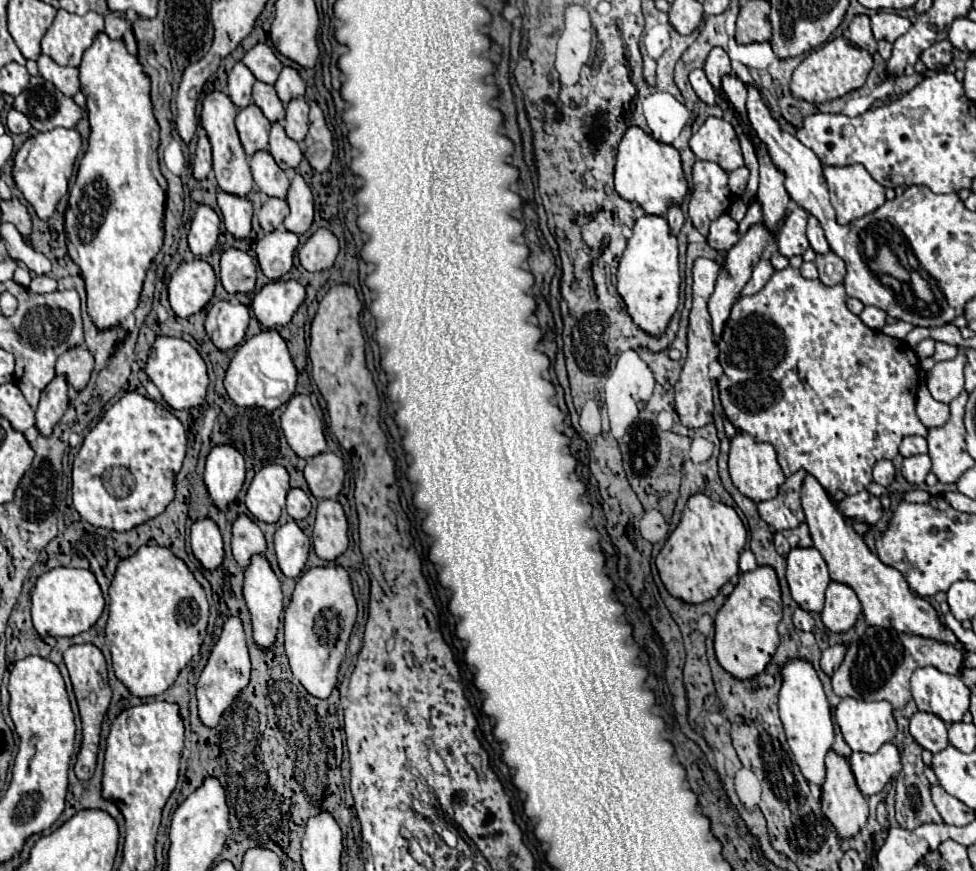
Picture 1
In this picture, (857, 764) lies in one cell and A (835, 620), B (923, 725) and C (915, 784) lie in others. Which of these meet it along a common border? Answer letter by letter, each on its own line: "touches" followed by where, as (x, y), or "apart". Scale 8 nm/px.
A: apart
B: apart
C: touches (900, 767)

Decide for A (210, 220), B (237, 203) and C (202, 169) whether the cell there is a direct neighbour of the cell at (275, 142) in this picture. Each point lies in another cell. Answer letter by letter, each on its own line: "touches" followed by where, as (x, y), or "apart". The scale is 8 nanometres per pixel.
A: apart
B: apart
C: apart

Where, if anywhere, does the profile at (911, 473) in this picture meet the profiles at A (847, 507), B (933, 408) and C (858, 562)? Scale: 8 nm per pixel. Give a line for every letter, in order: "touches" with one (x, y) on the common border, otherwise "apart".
A: apart
B: apart
C: apart

